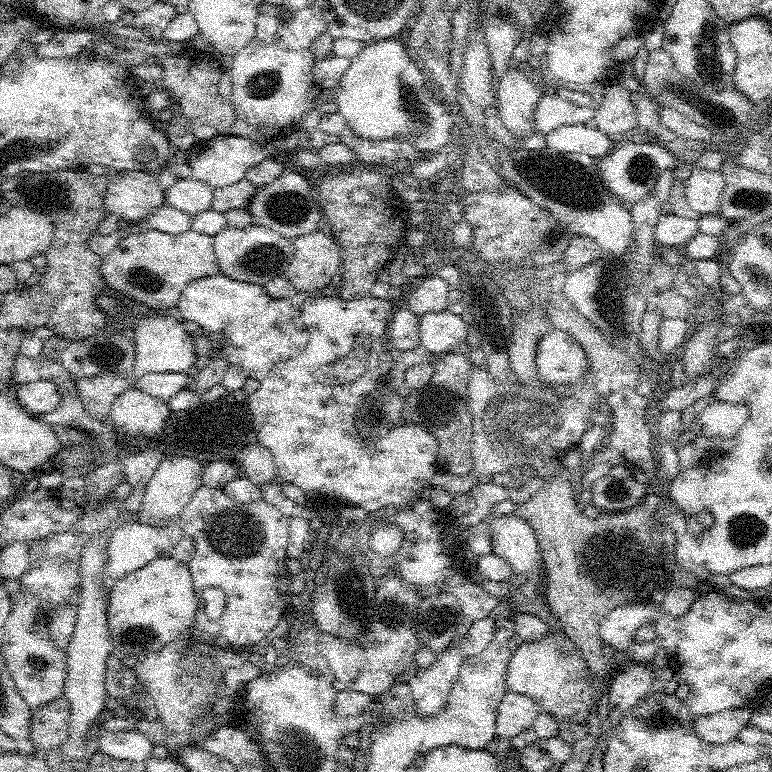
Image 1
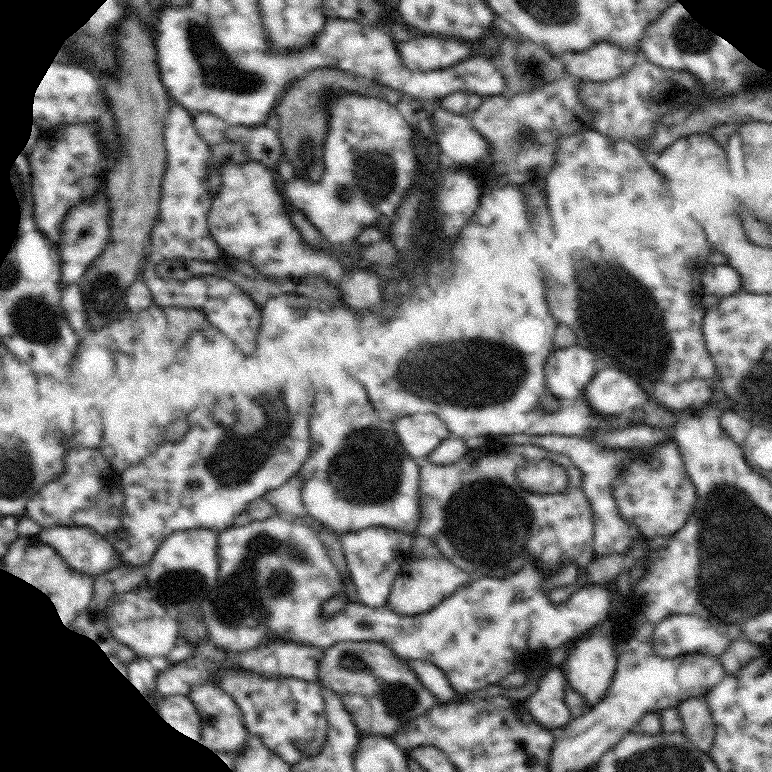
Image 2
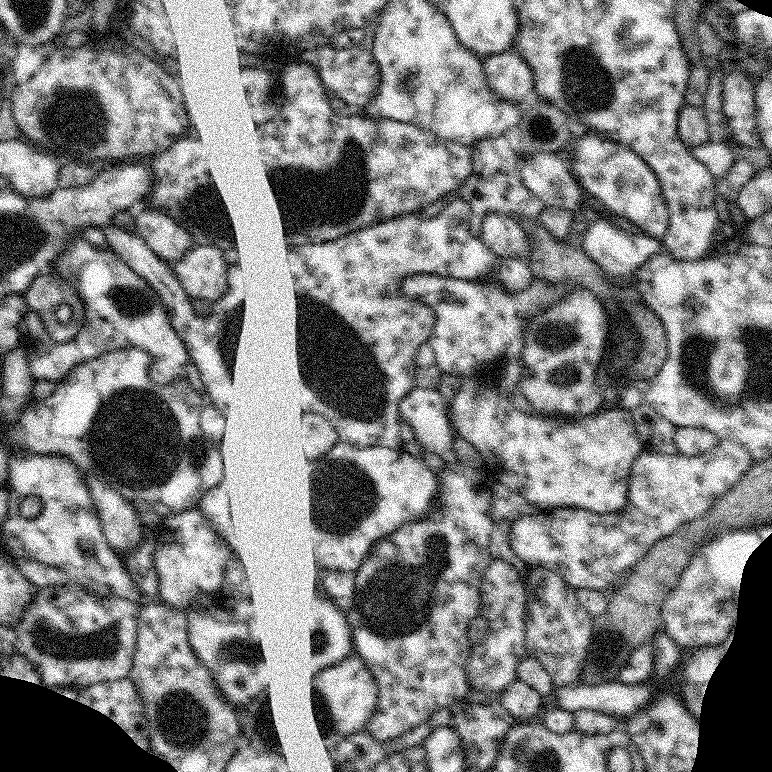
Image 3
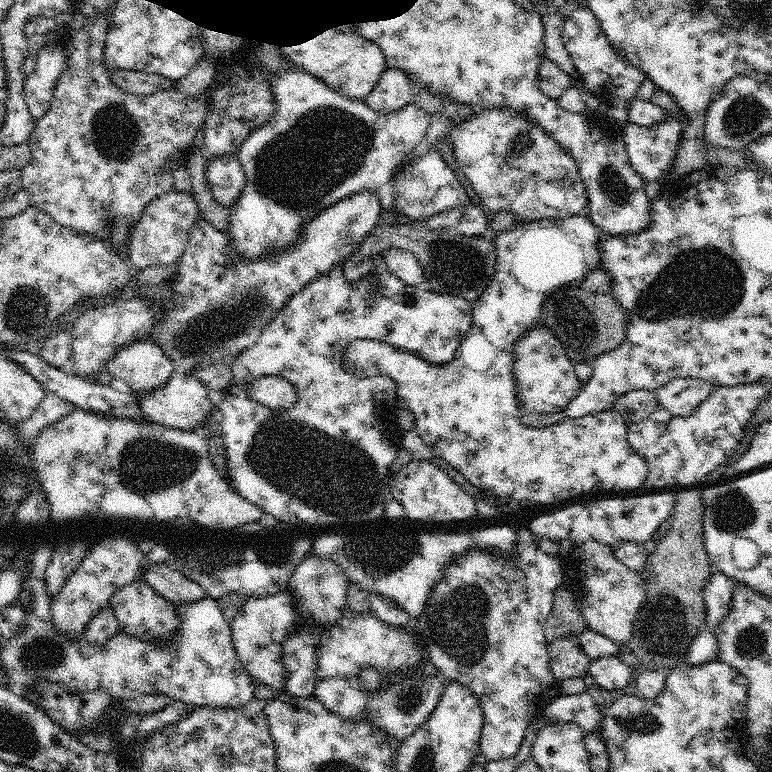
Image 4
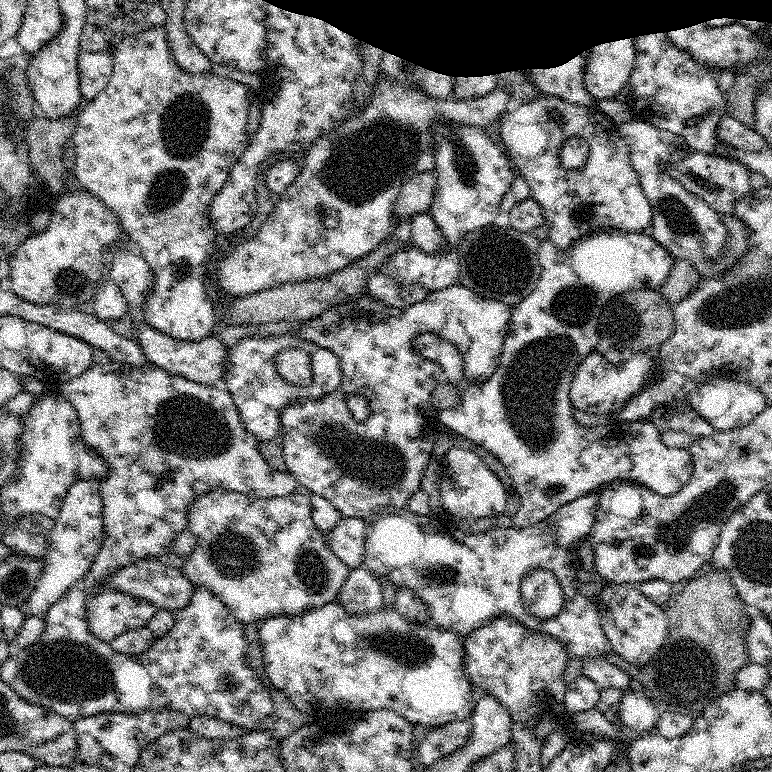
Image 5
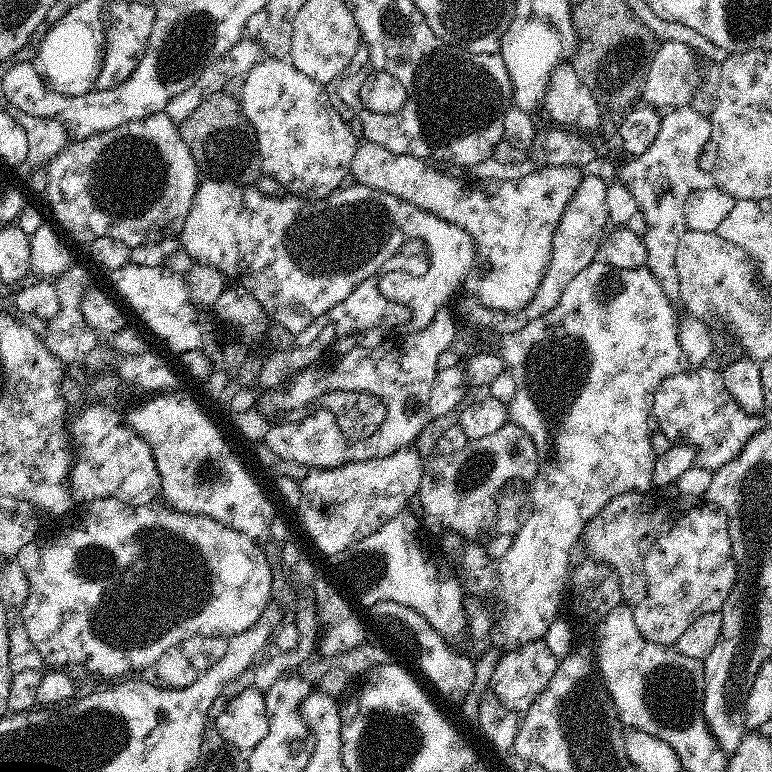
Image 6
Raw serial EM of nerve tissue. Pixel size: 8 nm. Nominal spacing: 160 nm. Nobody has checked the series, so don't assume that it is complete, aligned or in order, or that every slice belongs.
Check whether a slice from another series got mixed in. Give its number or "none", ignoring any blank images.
1

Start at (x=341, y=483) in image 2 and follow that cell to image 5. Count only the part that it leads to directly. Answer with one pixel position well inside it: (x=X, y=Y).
(x=465, y=585)

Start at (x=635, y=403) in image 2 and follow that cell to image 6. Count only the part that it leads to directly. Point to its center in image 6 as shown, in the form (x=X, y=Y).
(x=113, y=585)

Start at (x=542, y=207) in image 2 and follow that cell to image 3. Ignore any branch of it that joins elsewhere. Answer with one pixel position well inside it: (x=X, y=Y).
(x=495, y=186)

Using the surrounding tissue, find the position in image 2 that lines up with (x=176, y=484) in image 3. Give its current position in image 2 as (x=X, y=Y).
(x=432, y=516)

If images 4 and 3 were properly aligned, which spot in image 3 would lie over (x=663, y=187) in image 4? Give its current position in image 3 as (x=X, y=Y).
(x=751, y=249)

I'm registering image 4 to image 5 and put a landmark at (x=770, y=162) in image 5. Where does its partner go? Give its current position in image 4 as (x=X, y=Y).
(x=712, y=142)

